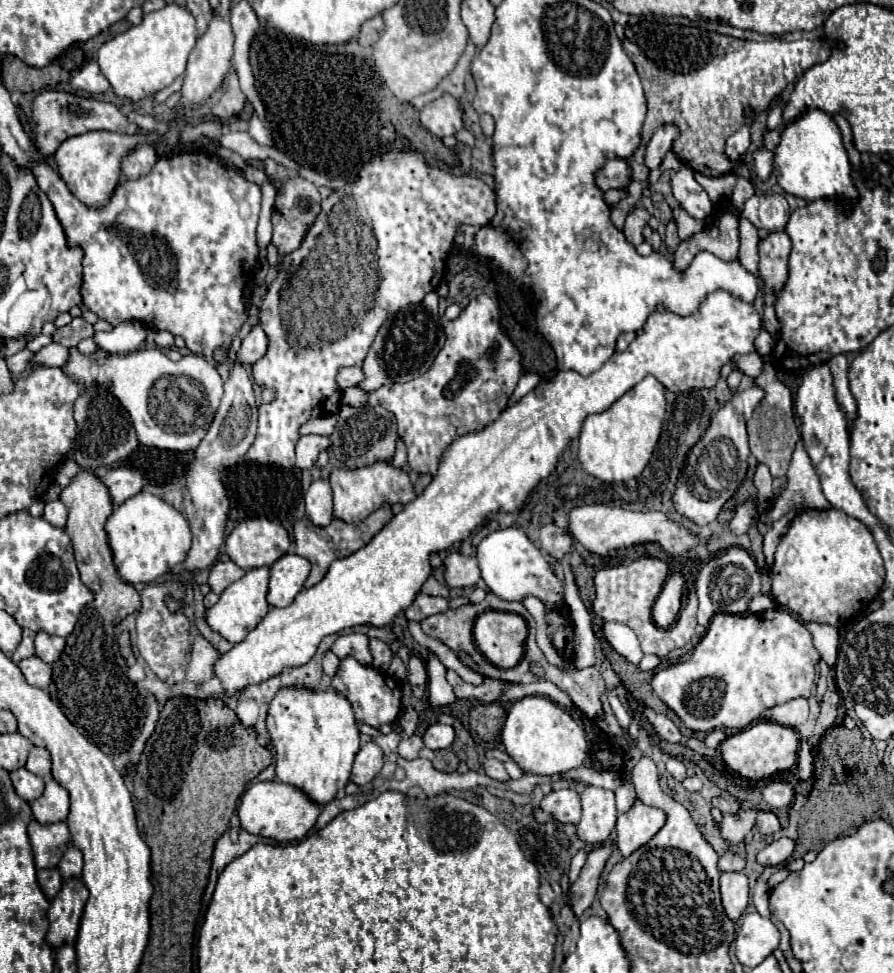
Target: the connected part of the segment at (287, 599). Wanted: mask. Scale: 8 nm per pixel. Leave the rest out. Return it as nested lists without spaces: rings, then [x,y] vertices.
[[[284,554],[270,566],[268,604],[288,606],[302,590],[304,580],[310,574],[310,562],[298,554]]]

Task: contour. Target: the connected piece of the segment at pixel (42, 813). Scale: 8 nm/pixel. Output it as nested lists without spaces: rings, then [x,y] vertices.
[[[48,778],[44,794],[30,804],[36,822],[52,824],[62,822],[68,816],[68,792],[54,780]]]

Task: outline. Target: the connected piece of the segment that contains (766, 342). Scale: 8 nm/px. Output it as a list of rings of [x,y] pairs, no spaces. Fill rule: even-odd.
[[[762,330],[762,332],[758,334],[754,346],[756,346],[756,352],[758,352],[760,356],[768,356],[768,354],[772,352],[772,336],[770,336],[766,330]]]

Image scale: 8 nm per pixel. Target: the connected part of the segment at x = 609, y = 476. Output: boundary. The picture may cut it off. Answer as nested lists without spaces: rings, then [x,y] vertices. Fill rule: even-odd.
[[[646,376],[610,408],[600,414],[586,416],[578,436],[578,462],[594,478],[602,482],[626,482],[640,476],[644,466],[650,462],[656,442],[660,438],[662,420],[666,414],[664,386],[654,378]]]

